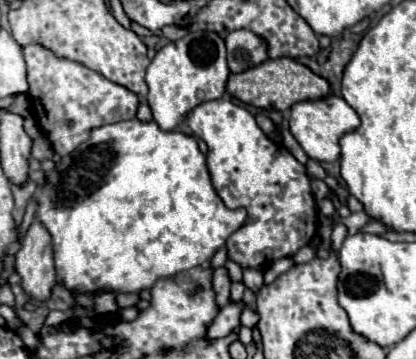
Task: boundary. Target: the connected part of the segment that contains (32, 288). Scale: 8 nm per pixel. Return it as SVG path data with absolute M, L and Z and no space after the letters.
M32 222L22 248L16 254L16 272L22 276L22 288L36 300L46 300L56 284L52 238L42 222Z

